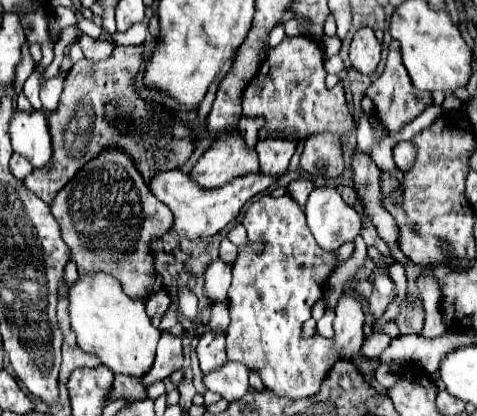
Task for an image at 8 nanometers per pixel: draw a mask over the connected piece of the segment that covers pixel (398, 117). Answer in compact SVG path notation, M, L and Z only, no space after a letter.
M393 40L389 46L389 56L387 56L387 64L385 64L385 72L375 80L375 84L371 84L367 88L367 96L373 100L375 104L375 116L383 120L383 124L387 126L389 134L397 134L407 122L415 120L427 106L433 104L433 96L429 92L421 92L411 84L411 78L401 62L401 50L399 50L399 42Z

